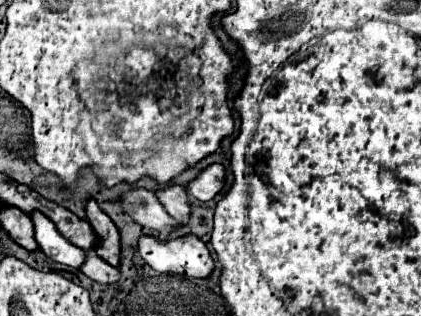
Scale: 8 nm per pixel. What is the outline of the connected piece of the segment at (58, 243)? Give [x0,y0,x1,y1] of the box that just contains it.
[29,211,83,269]

